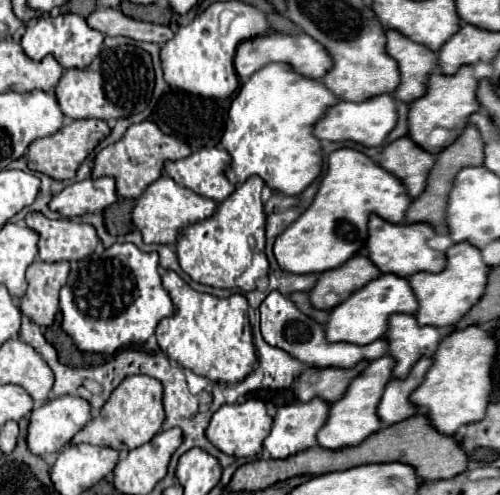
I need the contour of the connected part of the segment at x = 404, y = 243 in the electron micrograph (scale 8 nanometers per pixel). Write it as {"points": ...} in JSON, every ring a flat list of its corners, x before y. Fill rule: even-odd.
{"points":[[370,216,368,222,368,240,366,250,368,258,378,266,382,274,398,274,400,278,408,278,416,272,442,272,446,266,446,256,442,252,432,250,426,242,434,236,432,226,428,224,390,224,378,216]]}

